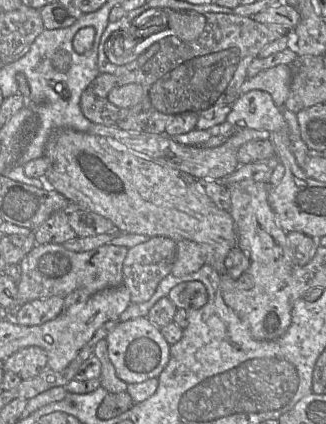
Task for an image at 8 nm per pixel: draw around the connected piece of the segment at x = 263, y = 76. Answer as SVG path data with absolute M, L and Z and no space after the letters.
M280 64L248 78L241 86L240 93L262 90L269 93L277 107L282 109L290 93L291 67Z

